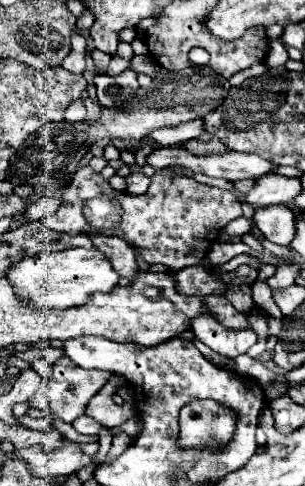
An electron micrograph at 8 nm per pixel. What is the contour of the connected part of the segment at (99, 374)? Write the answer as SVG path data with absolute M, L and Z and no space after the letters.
M67 356L57 360L55 376L47 382L47 396L51 410L63 420L73 422L85 412L91 396L95 396L111 378L105 370L83 370Z

